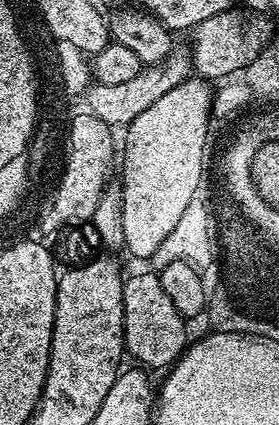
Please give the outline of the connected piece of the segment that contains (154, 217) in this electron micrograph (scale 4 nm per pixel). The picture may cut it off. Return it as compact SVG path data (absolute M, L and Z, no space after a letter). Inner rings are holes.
M190 77L186 82L179 83L178 86L175 86L174 89L166 93L161 100L154 101L154 103L150 105L149 109L140 113L134 121L127 124L124 147L122 143L122 155L124 151L124 167L122 169L120 188L123 193L123 233L120 237L122 243L125 243L129 253L138 259L145 259L146 261L152 257L153 253L157 251L158 245L166 239L170 230L174 229L174 227L178 225L178 220L186 211L186 206L190 205L190 201L197 198L197 195L199 194L198 187L204 171L204 153L206 151L206 141L208 139L208 123L209 121L212 121L211 109L214 93L210 87L211 84L207 80L203 80L199 77Z

